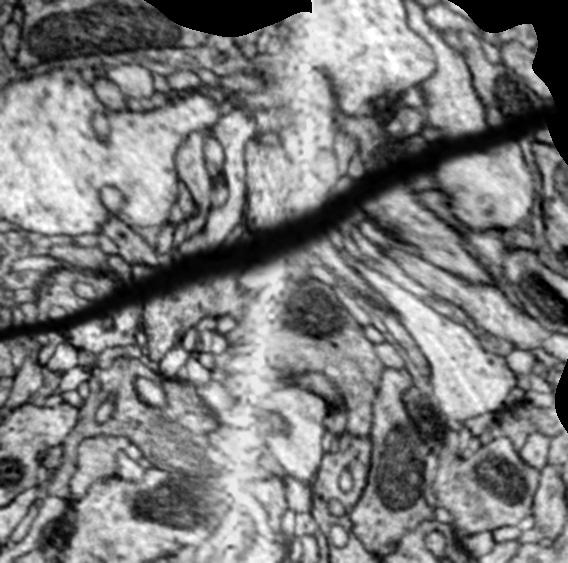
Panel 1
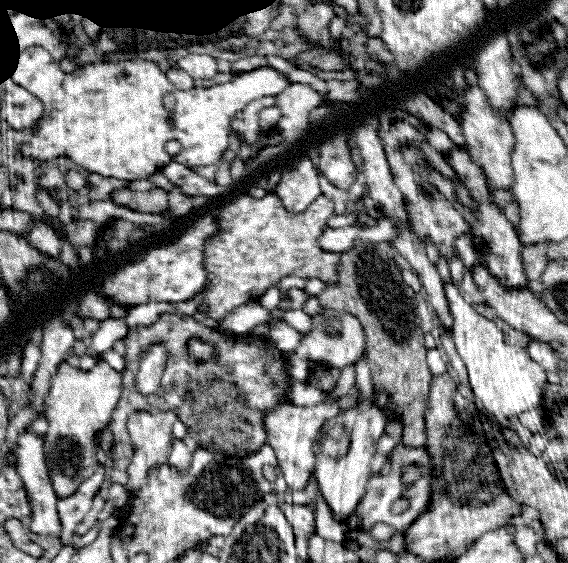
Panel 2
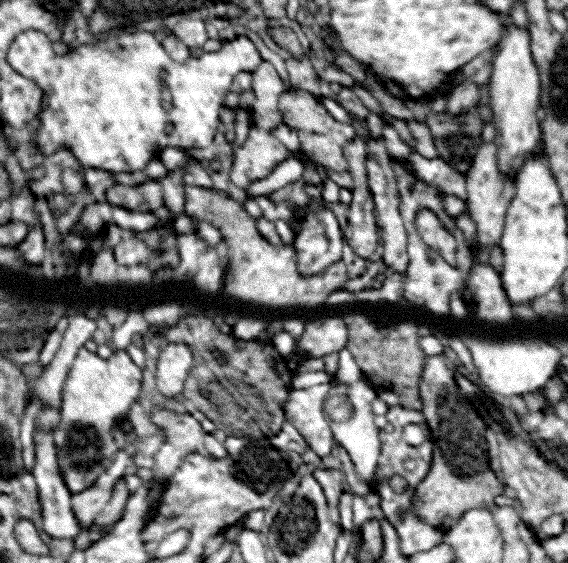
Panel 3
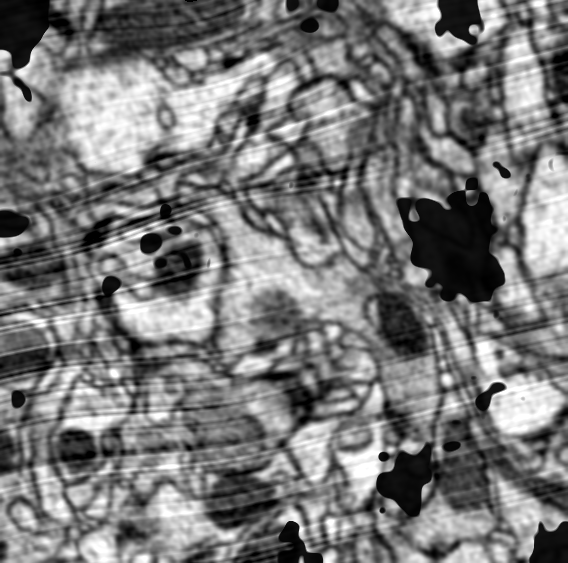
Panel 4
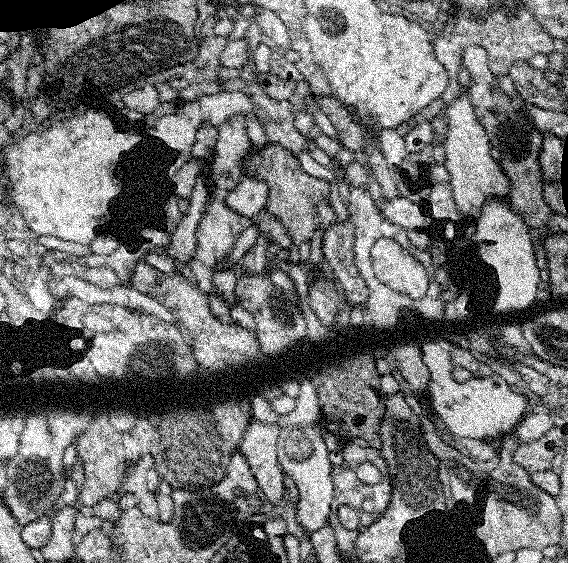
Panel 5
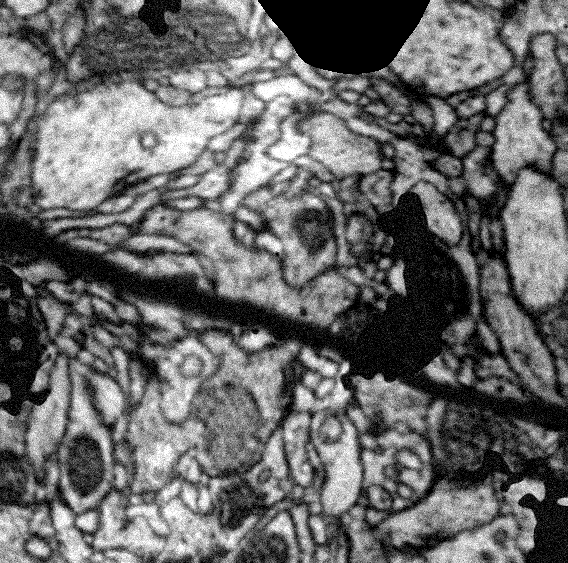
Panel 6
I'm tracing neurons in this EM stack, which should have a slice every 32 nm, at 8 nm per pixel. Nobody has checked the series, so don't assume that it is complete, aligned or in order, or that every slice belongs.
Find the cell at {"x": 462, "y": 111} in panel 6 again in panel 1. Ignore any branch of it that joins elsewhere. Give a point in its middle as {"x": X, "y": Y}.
{"x": 407, "y": 122}

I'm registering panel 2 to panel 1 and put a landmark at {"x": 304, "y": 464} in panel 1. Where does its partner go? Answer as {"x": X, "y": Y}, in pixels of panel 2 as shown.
{"x": 345, "y": 491}

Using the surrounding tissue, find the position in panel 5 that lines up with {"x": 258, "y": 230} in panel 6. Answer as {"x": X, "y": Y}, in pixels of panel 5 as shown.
{"x": 231, "y": 309}

